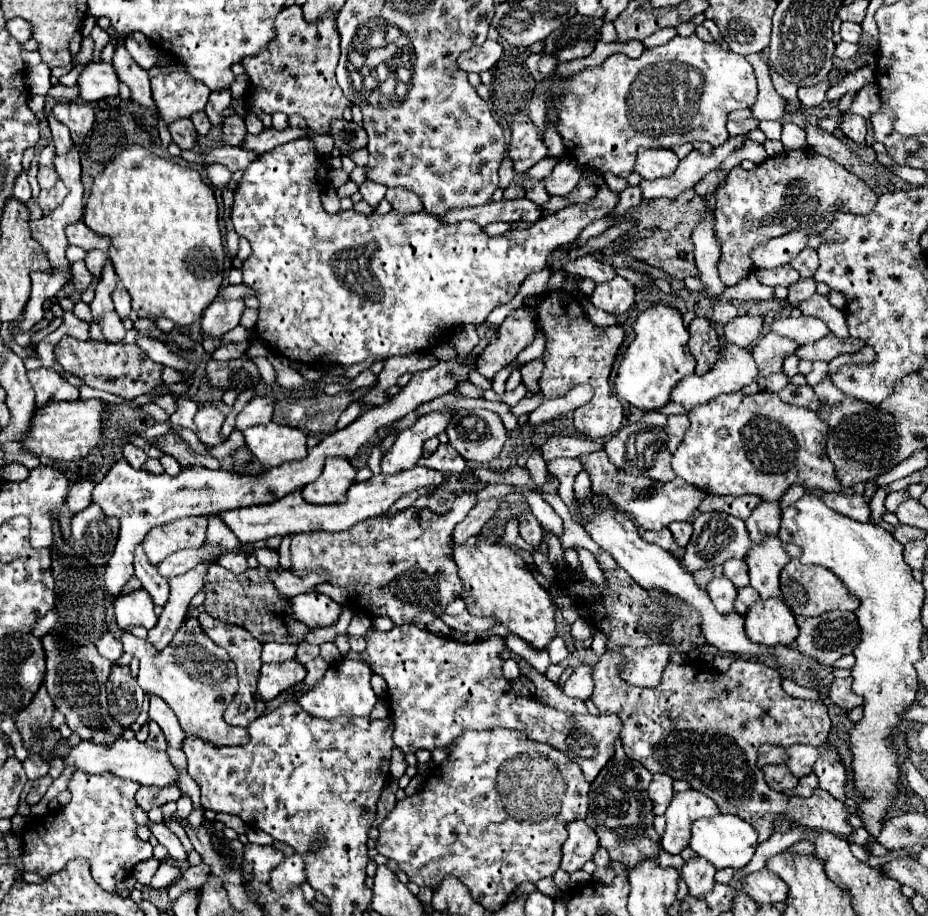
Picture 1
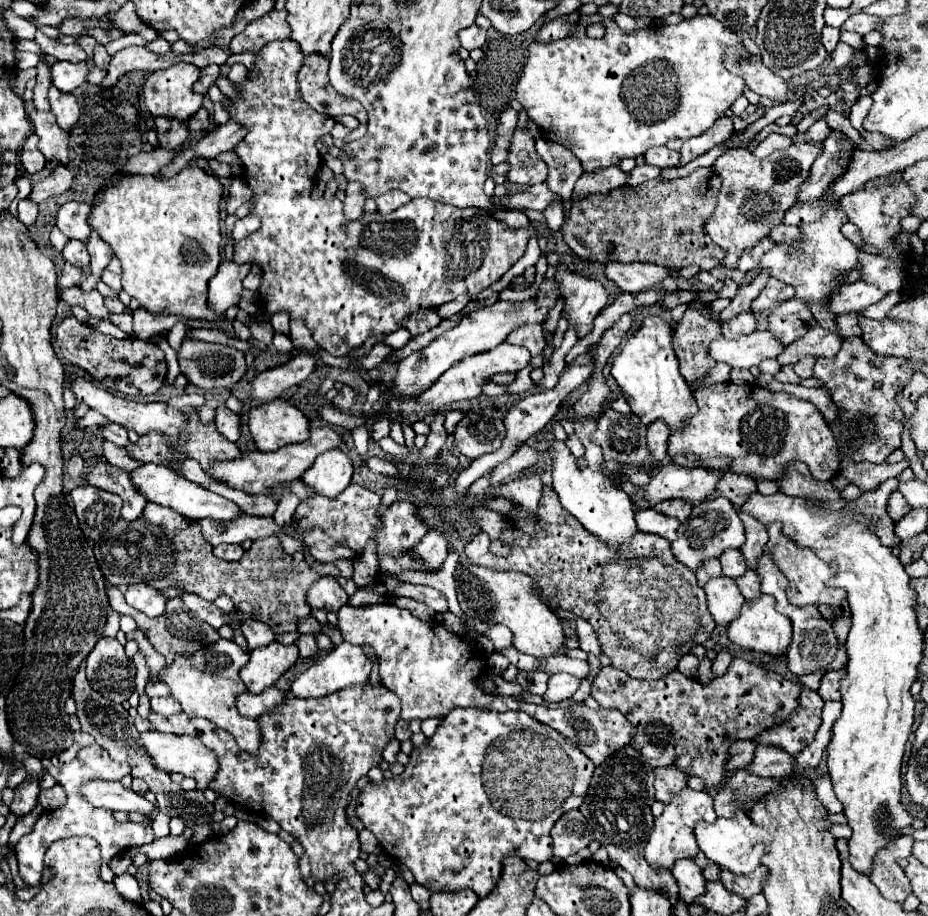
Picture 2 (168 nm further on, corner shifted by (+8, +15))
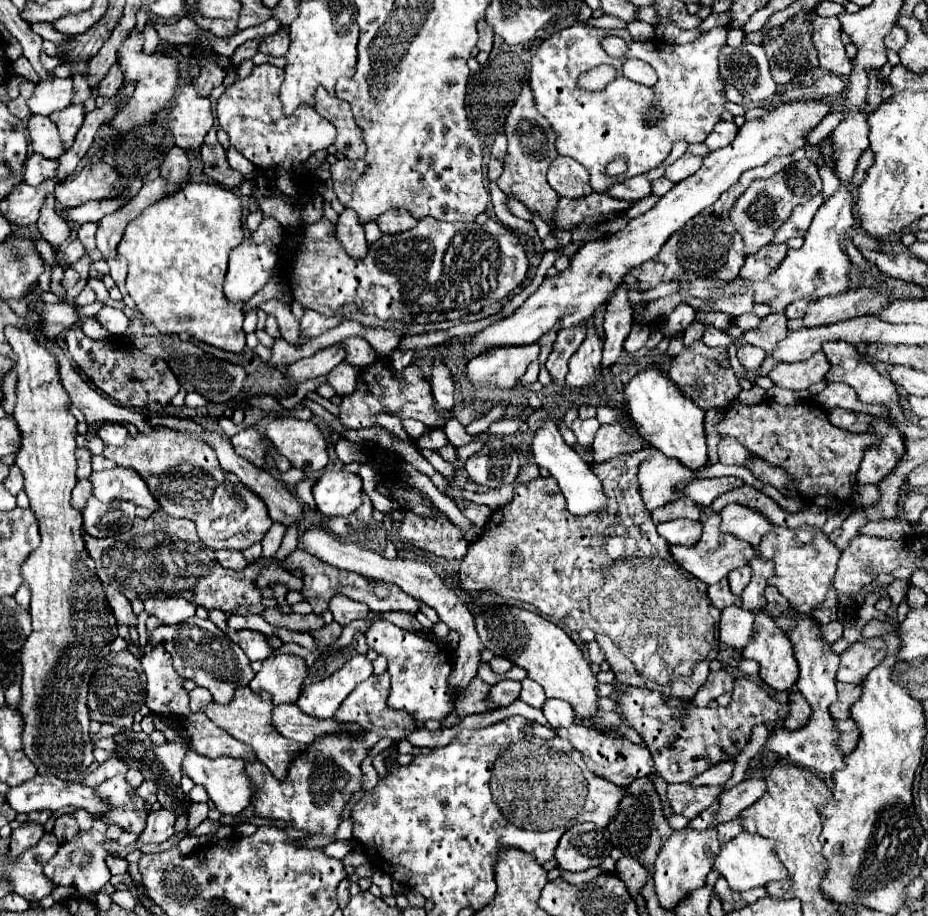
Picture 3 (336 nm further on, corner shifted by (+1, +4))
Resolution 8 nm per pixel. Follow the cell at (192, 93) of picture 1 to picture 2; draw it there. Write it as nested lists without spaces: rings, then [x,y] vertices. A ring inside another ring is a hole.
[[[186,61],[150,73],[144,83],[144,101],[148,111],[154,117],[164,115],[180,121],[192,117],[202,107],[202,95],[192,89],[198,77],[200,69]]]

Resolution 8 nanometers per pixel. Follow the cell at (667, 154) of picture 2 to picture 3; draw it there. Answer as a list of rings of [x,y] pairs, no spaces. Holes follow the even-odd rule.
[[[685,152],[675,164],[671,164],[671,166],[667,168],[665,176],[667,176],[669,180],[673,180],[673,182],[681,182],[681,180],[693,176],[693,174],[699,170],[701,160],[703,160],[701,156],[693,156],[691,152]]]

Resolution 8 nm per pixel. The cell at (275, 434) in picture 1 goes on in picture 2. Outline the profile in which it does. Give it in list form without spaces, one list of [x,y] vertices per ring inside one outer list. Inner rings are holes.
[[[284,399],[252,407],[248,411],[248,427],[258,451],[276,451],[310,437],[310,423],[304,413]]]

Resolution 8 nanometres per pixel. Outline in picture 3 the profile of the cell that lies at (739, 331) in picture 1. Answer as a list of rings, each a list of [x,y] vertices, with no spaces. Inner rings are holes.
[[[745,346],[745,348],[737,350],[737,358],[745,370],[757,370],[761,366],[761,362],[765,360],[765,356],[767,356],[765,350],[757,348],[757,346]]]

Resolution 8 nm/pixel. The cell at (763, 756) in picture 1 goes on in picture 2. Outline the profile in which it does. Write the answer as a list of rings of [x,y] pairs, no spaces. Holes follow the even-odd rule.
[[[740,739],[736,741],[732,747],[730,747],[730,759],[726,763],[726,767],[730,771],[738,769],[738,767],[746,767],[752,757],[754,757],[754,751],[756,751],[756,741],[750,741],[750,739]]]

